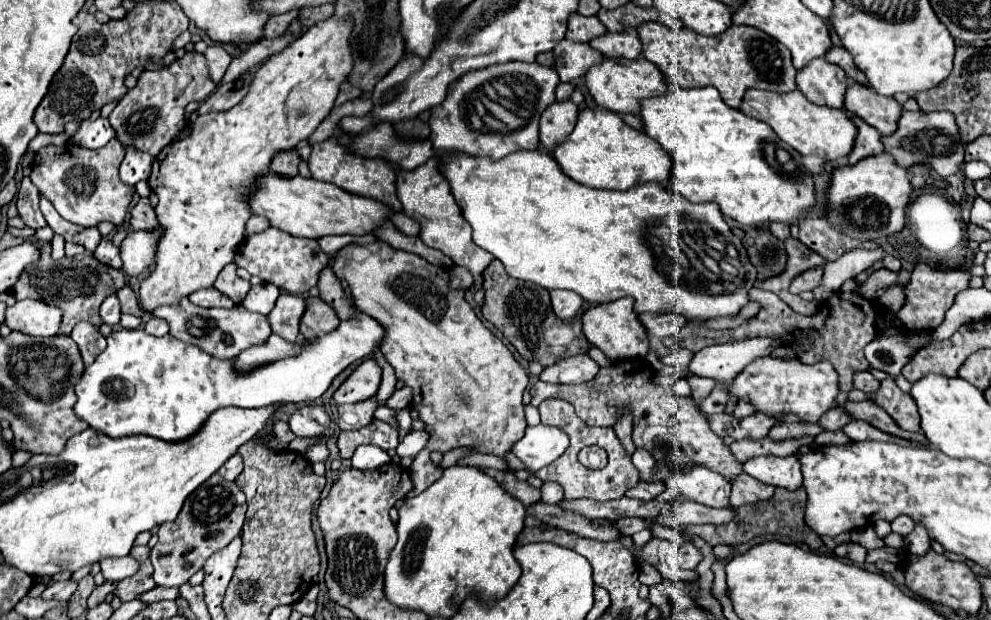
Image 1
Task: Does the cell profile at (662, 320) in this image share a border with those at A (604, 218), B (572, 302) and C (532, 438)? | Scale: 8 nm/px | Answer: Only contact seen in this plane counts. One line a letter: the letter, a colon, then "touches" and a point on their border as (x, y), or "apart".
A: touches (664, 312)
B: apart
C: apart

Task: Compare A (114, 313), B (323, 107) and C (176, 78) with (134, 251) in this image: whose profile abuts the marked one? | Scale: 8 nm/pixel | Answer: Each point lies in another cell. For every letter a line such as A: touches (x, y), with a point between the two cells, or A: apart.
A: apart
B: touches (157, 243)
C: apart

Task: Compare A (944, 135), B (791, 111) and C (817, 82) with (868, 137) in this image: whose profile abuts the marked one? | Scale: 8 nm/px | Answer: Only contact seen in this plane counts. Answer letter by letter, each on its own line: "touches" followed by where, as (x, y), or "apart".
A: touches (883, 144)
B: touches (856, 136)
C: apart

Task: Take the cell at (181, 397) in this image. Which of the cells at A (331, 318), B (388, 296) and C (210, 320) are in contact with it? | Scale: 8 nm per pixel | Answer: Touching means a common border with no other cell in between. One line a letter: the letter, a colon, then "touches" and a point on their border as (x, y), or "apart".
A: touches (323, 333)
B: touches (377, 322)
C: touches (200, 347)

